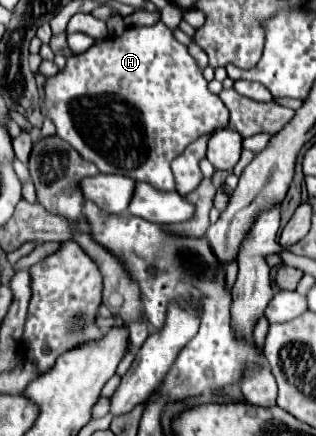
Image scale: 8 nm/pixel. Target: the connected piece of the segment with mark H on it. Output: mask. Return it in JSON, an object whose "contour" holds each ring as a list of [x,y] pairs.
{"contour":[[[161,20],[153,26],[129,26],[121,36],[105,38],[87,52],[67,58],[63,72],[47,78],[43,88],[45,98],[41,102],[41,112],[55,124],[61,140],[69,142],[103,174],[129,176],[159,190],[175,190],[171,162],[183,154],[189,144],[211,134],[215,128],[225,128],[229,122],[229,110],[219,96],[209,92],[203,70],[187,52],[187,46],[177,42]]]}

